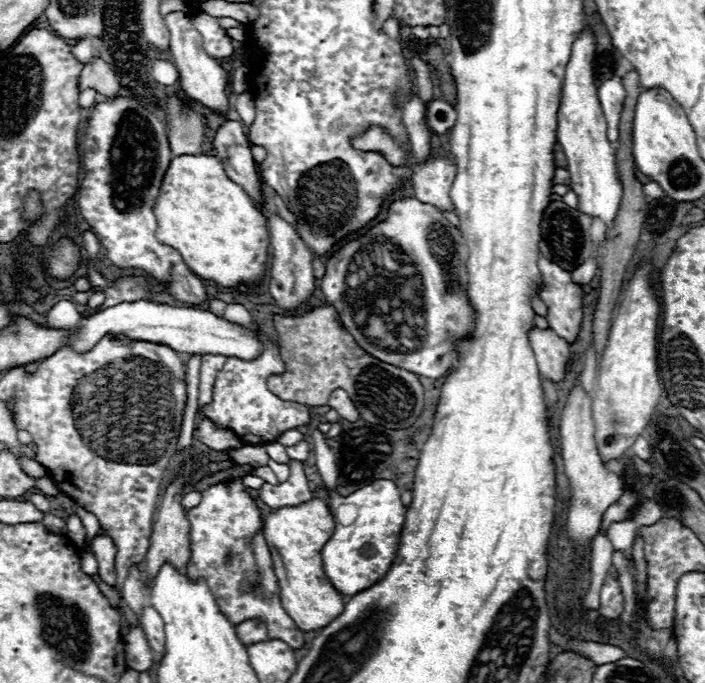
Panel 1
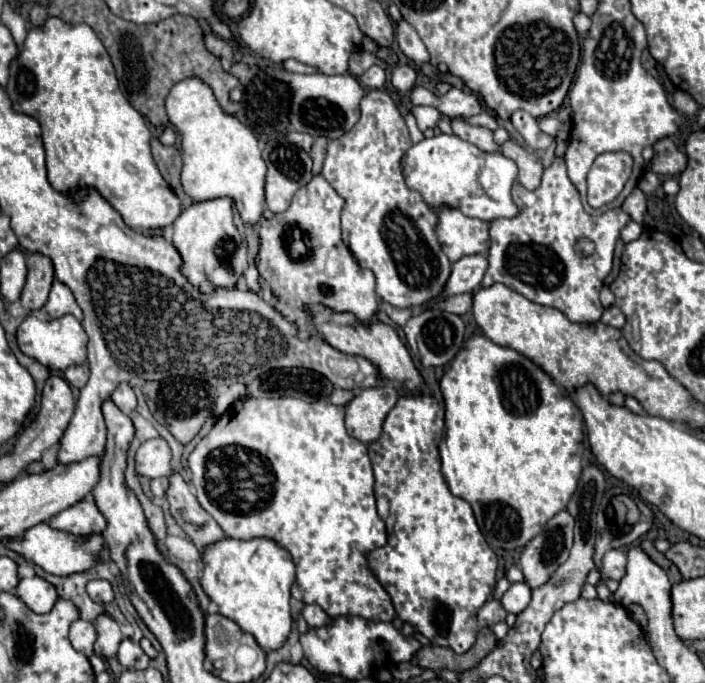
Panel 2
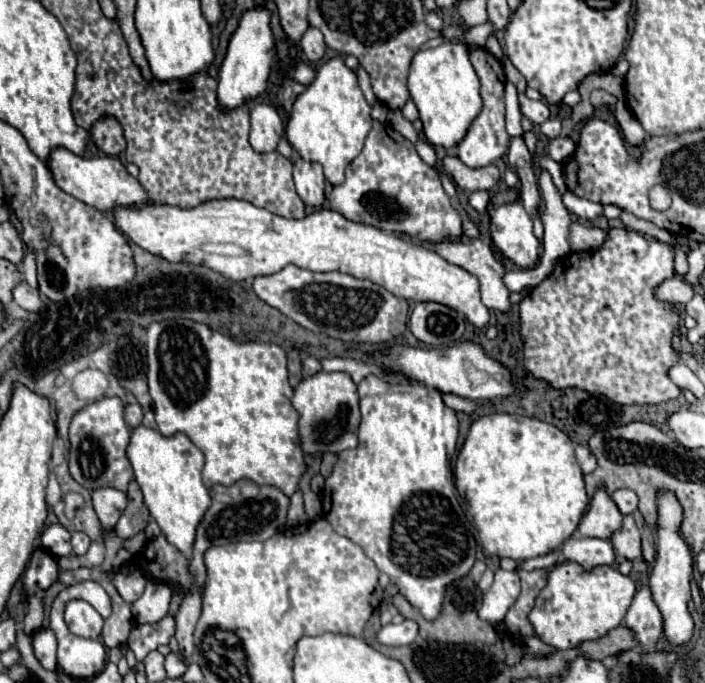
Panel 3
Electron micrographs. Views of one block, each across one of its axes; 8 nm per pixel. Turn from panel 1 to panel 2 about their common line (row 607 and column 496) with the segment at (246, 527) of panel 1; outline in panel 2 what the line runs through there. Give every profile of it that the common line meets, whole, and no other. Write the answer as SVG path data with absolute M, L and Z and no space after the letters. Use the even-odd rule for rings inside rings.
M554 158L536 190L528 192L516 182L512 186L512 200L520 212L514 218L490 222L492 244L482 286L500 282L536 304L558 308L572 322L598 322L604 312L598 300L602 280L612 268L610 256L614 256L620 228L630 222L630 216L622 208L590 216L580 202L576 186L566 174L562 158ZM578 238L590 238L596 246L594 254L576 256L572 246Z

